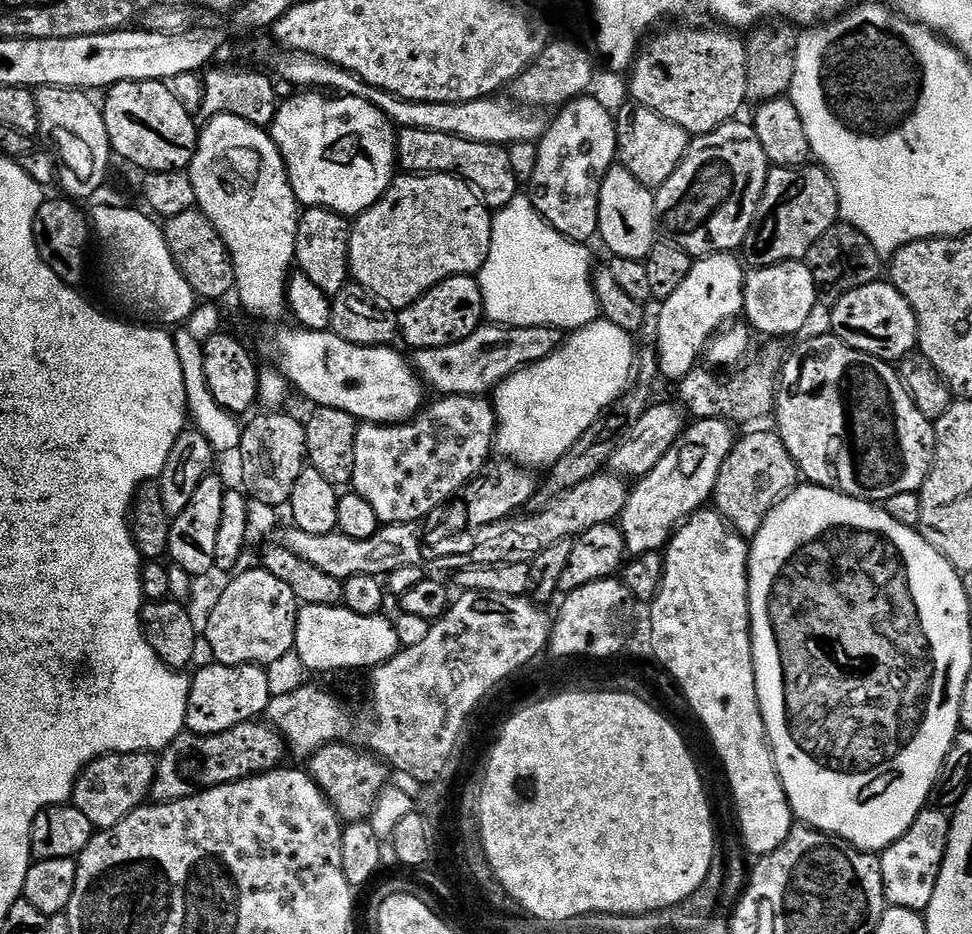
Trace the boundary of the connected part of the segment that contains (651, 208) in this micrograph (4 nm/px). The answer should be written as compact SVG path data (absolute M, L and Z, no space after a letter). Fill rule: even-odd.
M620 166L620 182L616 184L616 192L600 192L600 198L616 198L616 202L598 202L599 239L604 239L604 244L613 252L613 257L647 261L652 248L658 243L655 191L638 182L630 170Z

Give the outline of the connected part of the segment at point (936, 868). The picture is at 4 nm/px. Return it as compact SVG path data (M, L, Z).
M925 810L921 812L920 819L910 826L908 833L879 853L878 863L880 877L884 883L884 898L891 907L905 908L921 914L927 913L930 898L934 898L934 886L938 882L938 874L944 861L945 820L946 816L942 813Z

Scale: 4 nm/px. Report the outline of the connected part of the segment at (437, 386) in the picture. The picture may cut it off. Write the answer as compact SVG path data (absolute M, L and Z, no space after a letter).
M481 326L477 328L475 332L471 332L465 340L459 340L457 344L451 344L450 346L444 346L442 348L419 349L419 351L413 355L416 357L411 357L410 364L416 376L418 376L431 391L433 388L434 391L440 392L436 394L439 394L441 397L470 396L473 398L480 398L499 388L500 383L506 378L523 373L533 366L543 365L551 356L557 355L559 348L556 347L560 344L560 336L561 333L554 328Z

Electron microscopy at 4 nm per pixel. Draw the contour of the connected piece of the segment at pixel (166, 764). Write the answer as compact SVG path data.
M249 722L214 736L181 734L170 742L156 760L151 799L158 804L173 804L218 786L248 780L264 772L275 772L286 757L286 745L267 723Z

